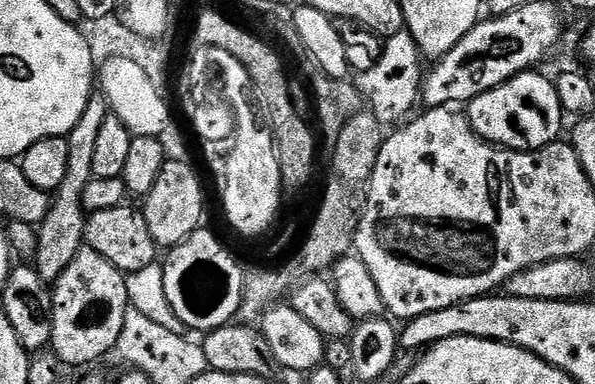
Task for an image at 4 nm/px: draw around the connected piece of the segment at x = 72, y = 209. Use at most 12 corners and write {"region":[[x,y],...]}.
{"region":[[91,95],[65,136],[68,171],[36,227],[34,270],[57,281],[84,248],[82,195],[111,109]]}

